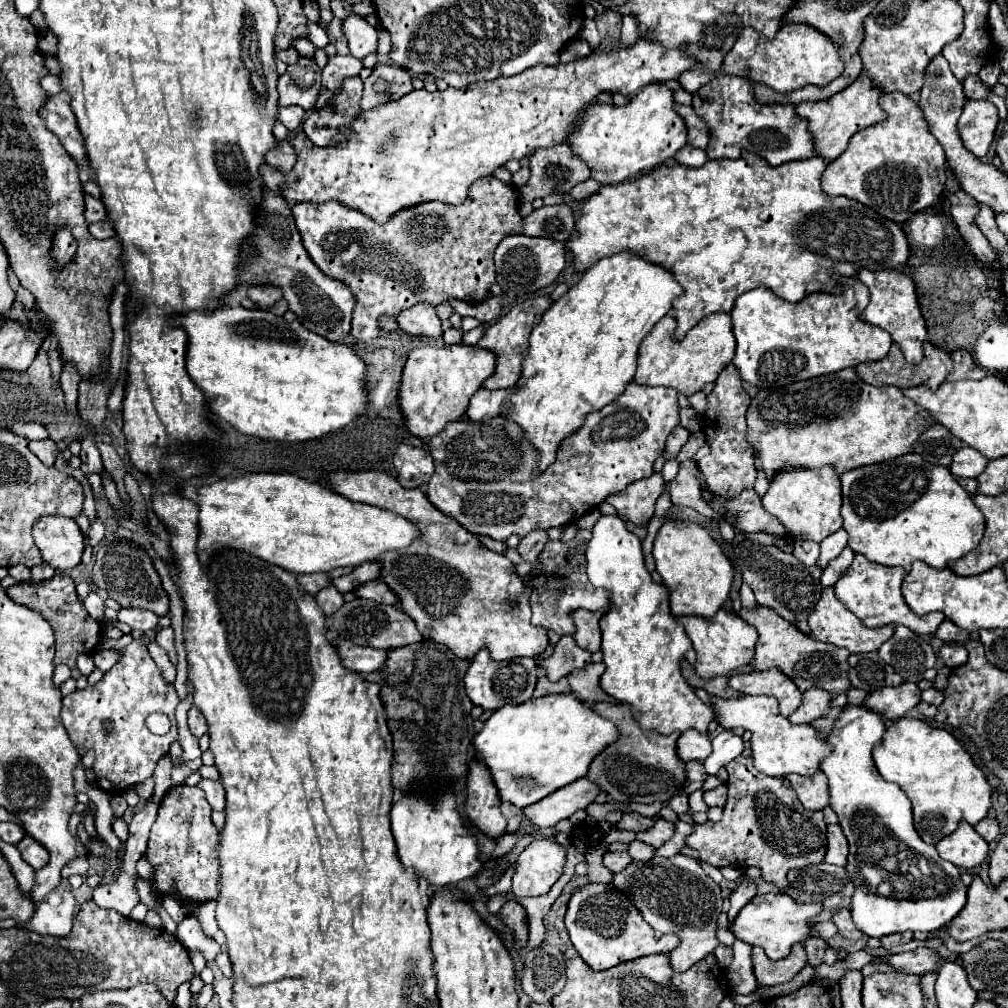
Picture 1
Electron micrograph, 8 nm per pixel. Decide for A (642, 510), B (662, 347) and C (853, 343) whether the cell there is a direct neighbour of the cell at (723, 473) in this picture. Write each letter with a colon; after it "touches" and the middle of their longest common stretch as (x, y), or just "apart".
A: apart
B: touches (721, 372)
C: touches (738, 370)

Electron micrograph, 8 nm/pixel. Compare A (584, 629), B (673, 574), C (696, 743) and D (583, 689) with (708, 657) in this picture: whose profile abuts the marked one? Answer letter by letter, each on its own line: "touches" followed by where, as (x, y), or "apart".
A: apart
B: touches (700, 615)
C: apart
D: apart

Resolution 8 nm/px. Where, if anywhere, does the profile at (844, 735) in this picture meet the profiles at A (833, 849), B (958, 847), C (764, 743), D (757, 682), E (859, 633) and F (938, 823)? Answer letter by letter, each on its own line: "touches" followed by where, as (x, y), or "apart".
A: touches (847, 842)
B: touches (944, 858)
C: touches (827, 754)
D: apart
E: apart
F: touches (902, 792)

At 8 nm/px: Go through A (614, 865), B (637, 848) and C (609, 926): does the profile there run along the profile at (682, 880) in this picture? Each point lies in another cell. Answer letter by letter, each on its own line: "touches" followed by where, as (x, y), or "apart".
A: touches (624, 867)
B: touches (644, 860)
C: touches (645, 920)

